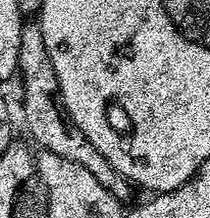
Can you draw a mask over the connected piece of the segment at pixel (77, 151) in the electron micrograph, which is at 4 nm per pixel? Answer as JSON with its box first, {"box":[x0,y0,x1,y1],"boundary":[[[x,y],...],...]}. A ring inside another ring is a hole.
{"box":[18,24,134,199],"boundary":[[[25,24],[22,31],[22,43],[18,51],[19,80],[24,80],[24,125],[28,133],[40,144],[39,148],[46,153],[53,153],[62,159],[70,159],[78,163],[78,167],[86,167],[102,187],[106,187],[116,197],[127,199],[134,192],[128,178],[121,175],[113,165],[108,162],[106,155],[86,139],[80,130],[75,128],[72,118],[68,116],[63,100],[57,94],[60,92],[58,75],[54,71],[54,63],[50,63],[50,51],[46,51],[46,43],[42,39],[39,24]]]}

